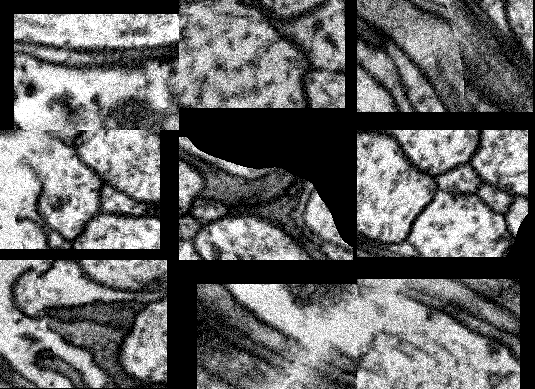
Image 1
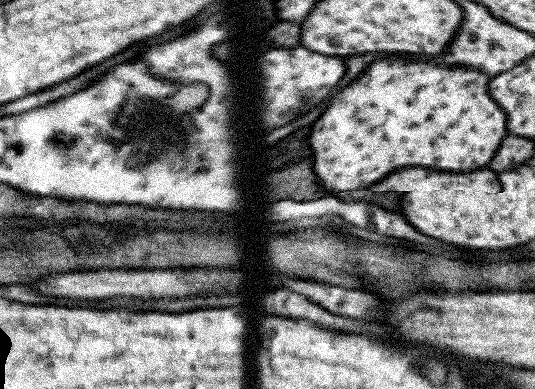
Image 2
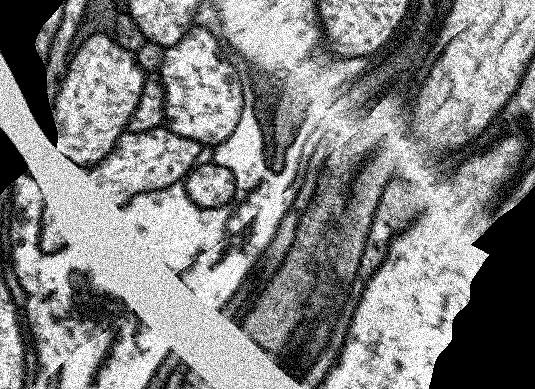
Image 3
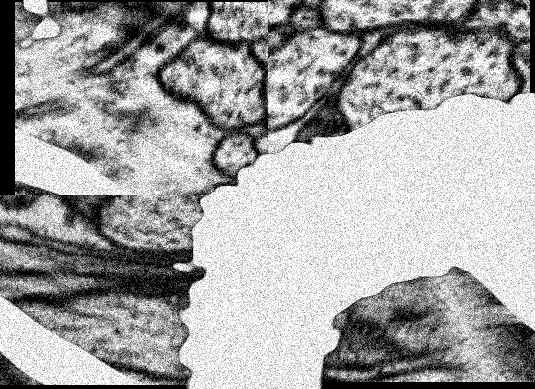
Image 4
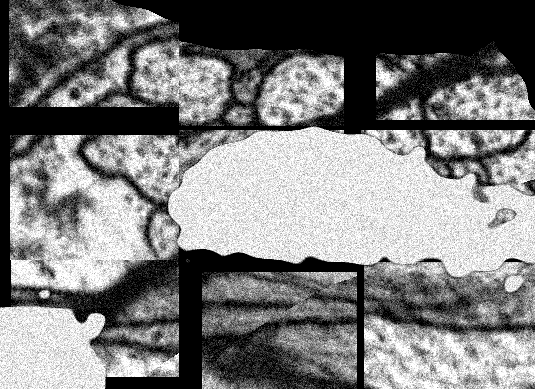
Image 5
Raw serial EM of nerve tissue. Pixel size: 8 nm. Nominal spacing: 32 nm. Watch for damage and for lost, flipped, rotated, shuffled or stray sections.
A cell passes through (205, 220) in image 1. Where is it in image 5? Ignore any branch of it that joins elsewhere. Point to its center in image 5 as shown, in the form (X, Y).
(246, 88)

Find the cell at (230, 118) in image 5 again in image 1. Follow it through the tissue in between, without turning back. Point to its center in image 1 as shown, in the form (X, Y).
(186, 227)

